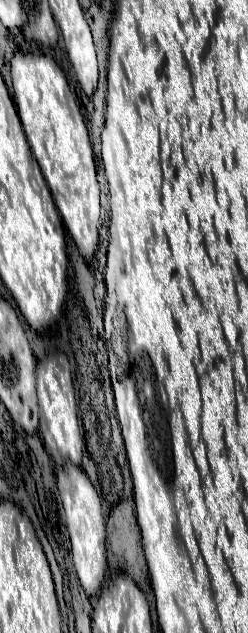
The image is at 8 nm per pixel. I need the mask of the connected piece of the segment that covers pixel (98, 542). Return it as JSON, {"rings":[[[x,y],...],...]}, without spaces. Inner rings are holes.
{"rings":[[[62,465],[62,469],[56,471],[56,487],[60,491],[64,513],[66,513],[66,527],[72,543],[70,551],[80,585],[88,595],[94,595],[100,591],[106,573],[106,549],[104,549],[106,527],[102,517],[102,499],[94,489],[94,485],[90,483],[88,475],[78,465]]]}

